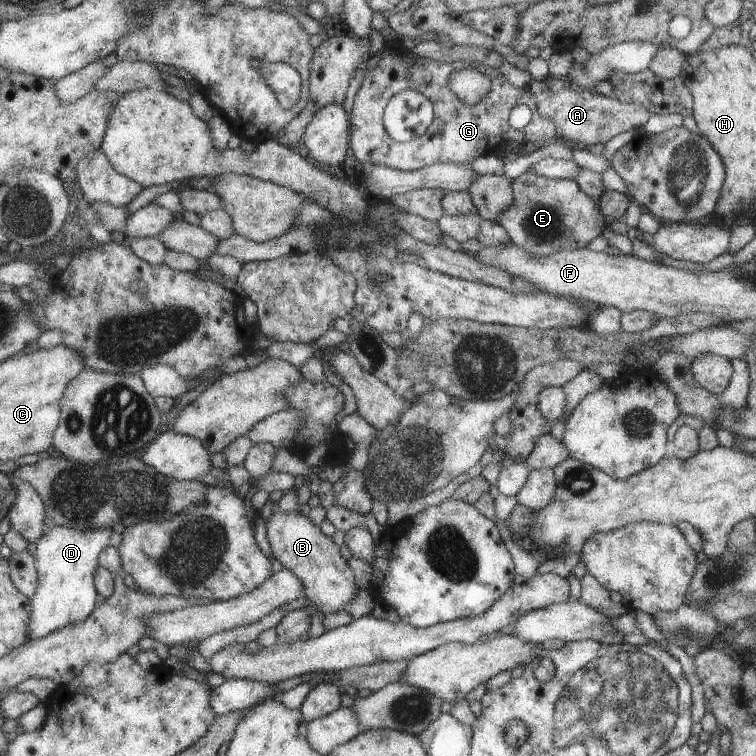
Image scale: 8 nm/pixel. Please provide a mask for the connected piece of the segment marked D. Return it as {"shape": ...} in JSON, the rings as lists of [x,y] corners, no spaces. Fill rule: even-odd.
{"shape":[[[57,526],[39,538],[33,554],[37,586],[35,592],[29,596],[27,641],[46,637],[63,626],[73,626],[90,617],[97,600],[94,578],[98,557],[108,546],[111,532],[110,528],[105,527],[79,532],[65,526]]]}

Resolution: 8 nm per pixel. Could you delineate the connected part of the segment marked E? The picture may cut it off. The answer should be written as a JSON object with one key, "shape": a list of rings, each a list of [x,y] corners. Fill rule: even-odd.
{"shape":[[[526,171],[511,183],[514,201],[503,214],[499,214],[497,224],[506,231],[510,242],[525,252],[547,256],[561,250],[576,250],[584,248],[601,234],[605,218],[601,216],[599,200],[582,191],[576,180],[547,179]]]}

